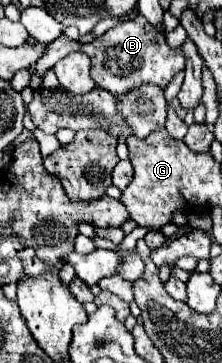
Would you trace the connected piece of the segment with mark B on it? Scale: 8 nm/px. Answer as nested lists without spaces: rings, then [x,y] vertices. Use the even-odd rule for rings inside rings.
[[[137,16],[131,22],[119,22],[101,38],[89,44],[79,44],[73,52],[83,52],[91,58],[91,76],[95,84],[115,96],[139,88],[141,84],[157,84],[159,88],[165,88],[173,76],[185,68],[183,52],[169,48],[165,36],[153,30],[143,16]]]

